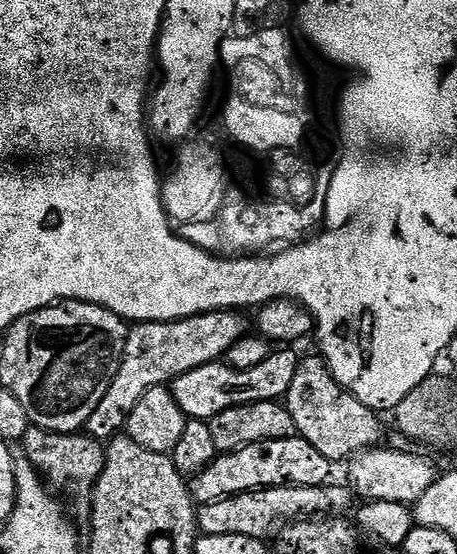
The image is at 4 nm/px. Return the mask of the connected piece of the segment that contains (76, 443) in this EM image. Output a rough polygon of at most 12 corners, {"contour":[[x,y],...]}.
{"contour":[[33,425],[20,440],[55,492],[93,488],[106,449],[85,433]]}

